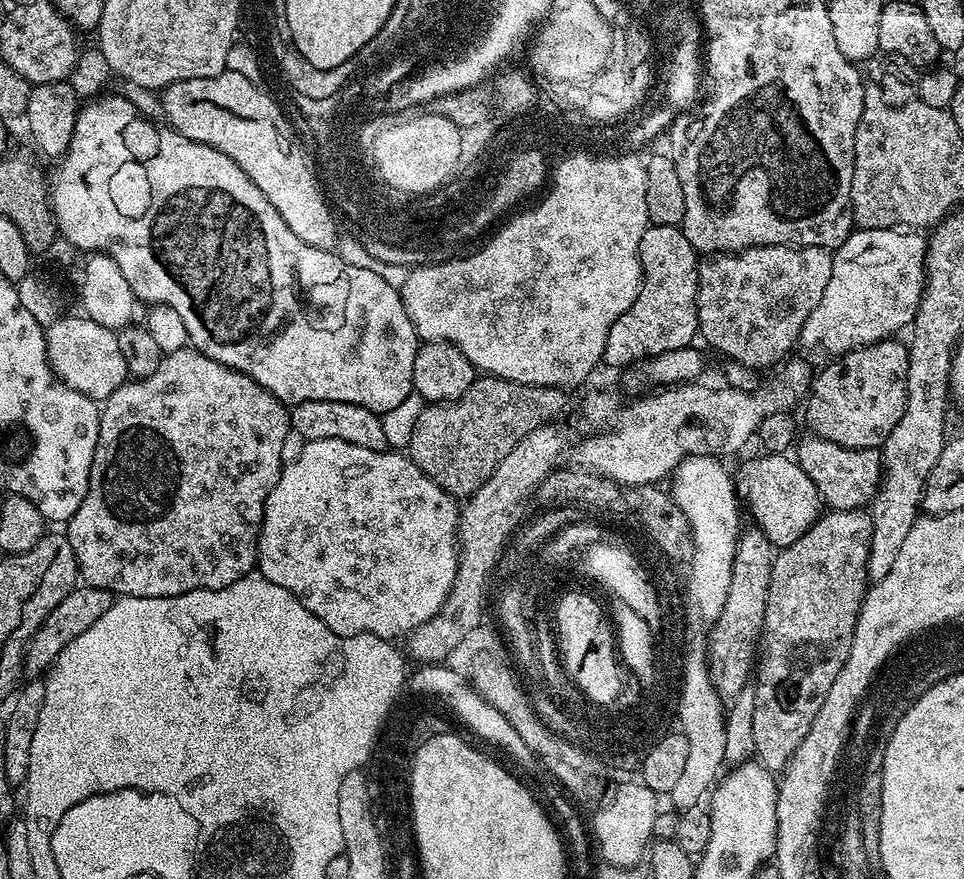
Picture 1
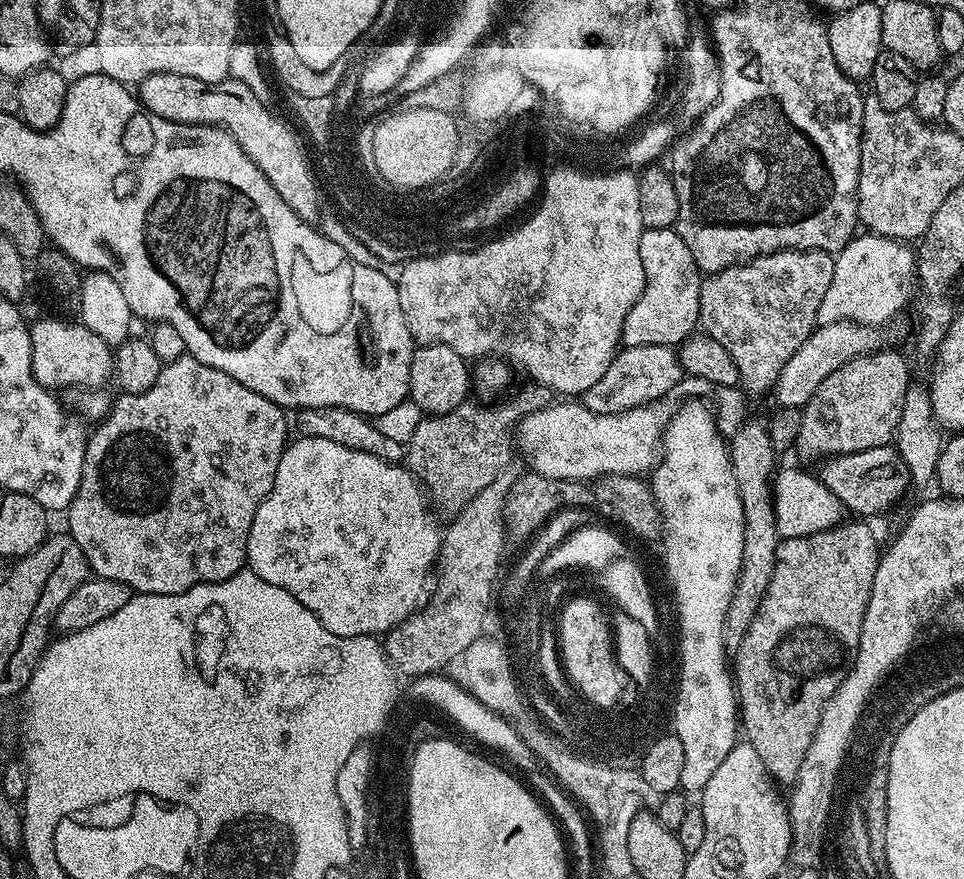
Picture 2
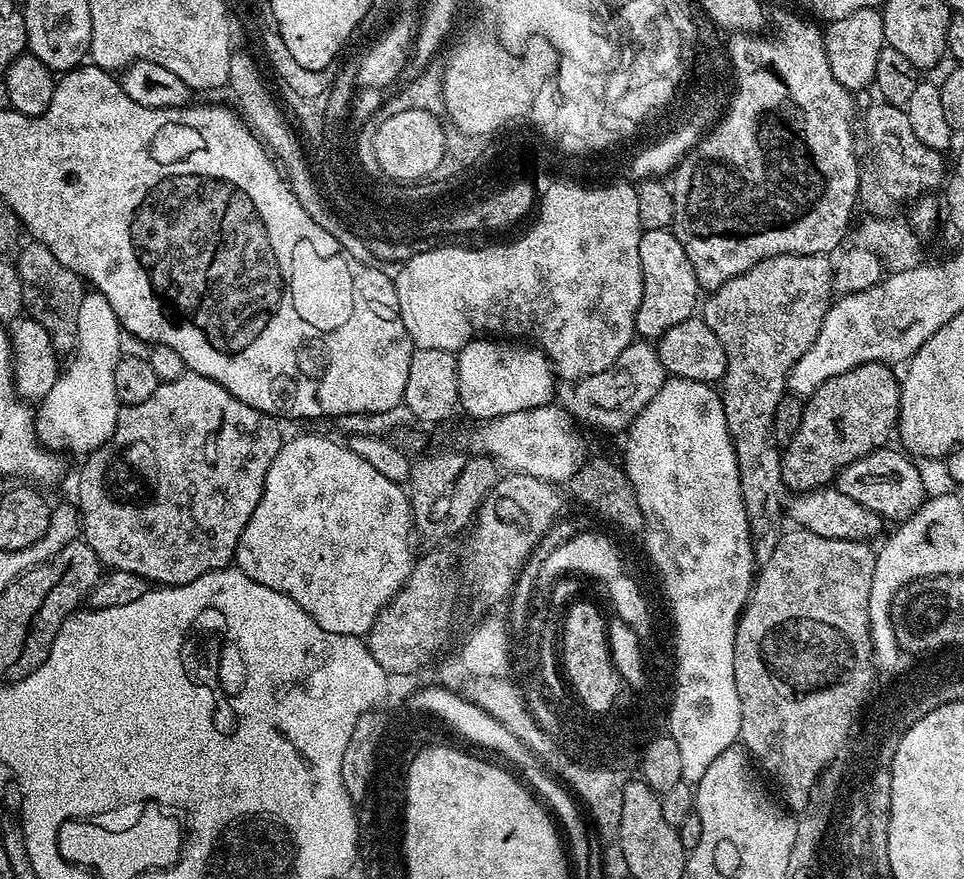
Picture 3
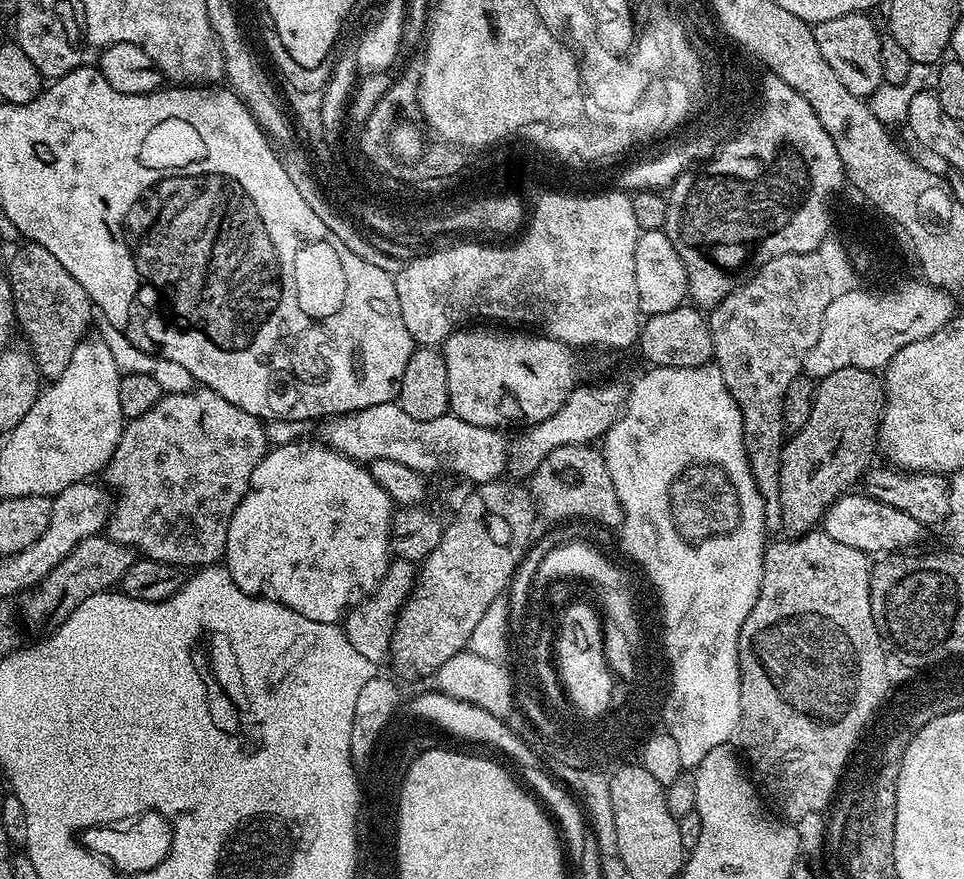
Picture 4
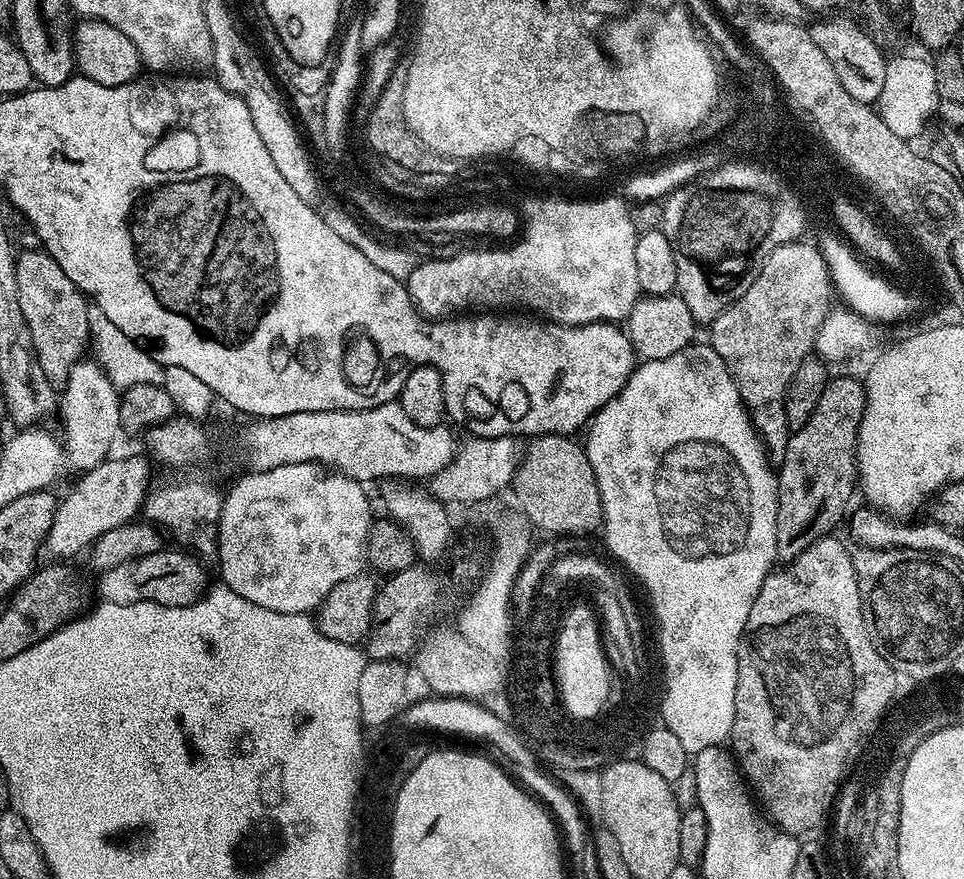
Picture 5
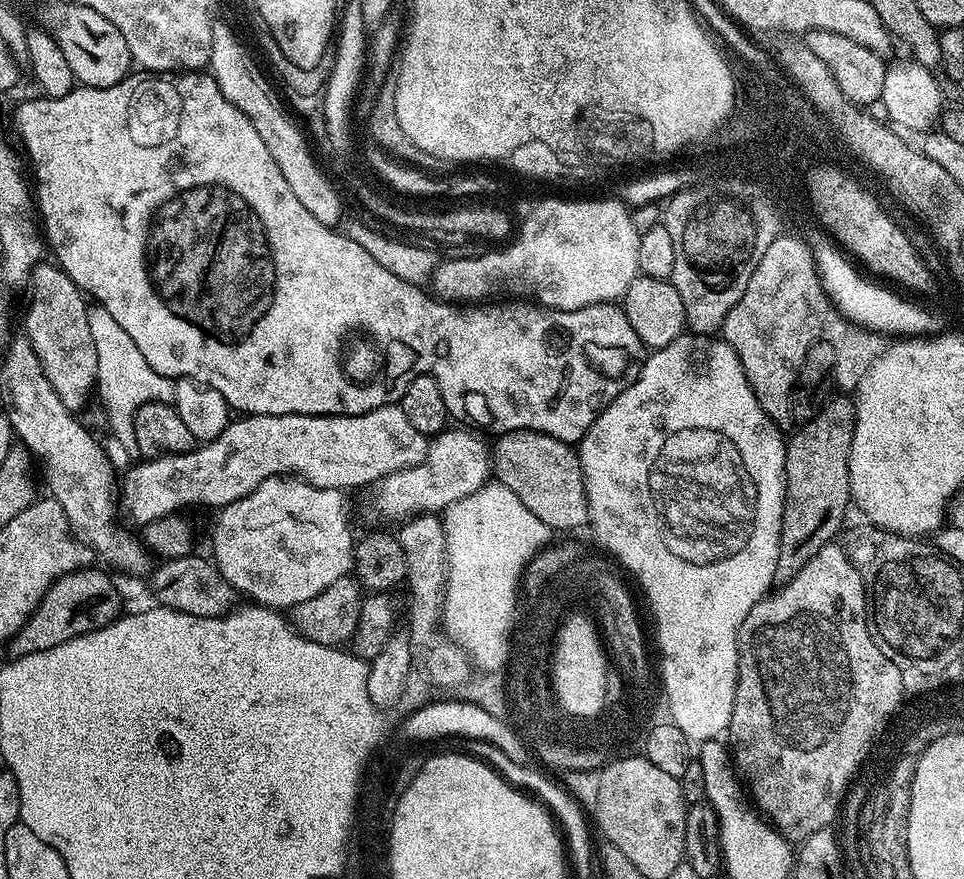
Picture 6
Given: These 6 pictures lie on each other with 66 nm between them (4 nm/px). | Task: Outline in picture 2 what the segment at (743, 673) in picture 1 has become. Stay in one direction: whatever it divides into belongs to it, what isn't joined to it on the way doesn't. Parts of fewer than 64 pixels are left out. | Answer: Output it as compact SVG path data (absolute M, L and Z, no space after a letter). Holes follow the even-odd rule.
M749 419L744 427L731 437L730 455L734 478L738 482L738 498L742 498L744 515L744 537L742 538L742 564L734 594L730 598L727 631L739 638L756 617L758 606L770 586L774 574L776 555L781 542L781 534L776 525L776 505L774 503L774 473L777 471L778 453L770 442L767 423Z

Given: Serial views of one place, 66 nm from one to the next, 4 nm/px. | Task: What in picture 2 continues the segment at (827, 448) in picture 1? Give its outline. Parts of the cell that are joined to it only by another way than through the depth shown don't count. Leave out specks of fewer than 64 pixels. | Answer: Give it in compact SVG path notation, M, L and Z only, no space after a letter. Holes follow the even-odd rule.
M892 444L874 446L870 450L851 452L841 456L833 456L823 461L824 469L818 472L823 484L830 494L844 504L849 513L857 512L857 517L872 518L879 512L888 512L904 495L912 484L912 476L908 467L902 462L899 452Z

